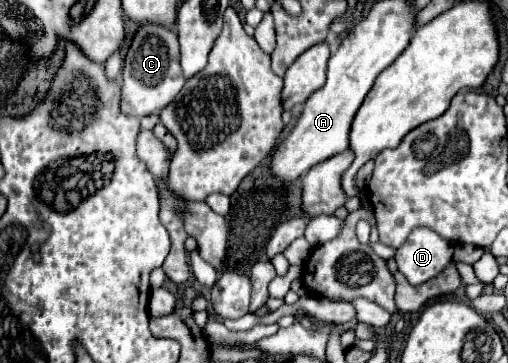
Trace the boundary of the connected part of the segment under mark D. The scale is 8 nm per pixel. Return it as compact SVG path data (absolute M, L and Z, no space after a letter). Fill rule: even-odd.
M416 228L408 242L396 250L398 270L412 286L420 286L436 278L452 260L454 244L436 236L428 228Z

